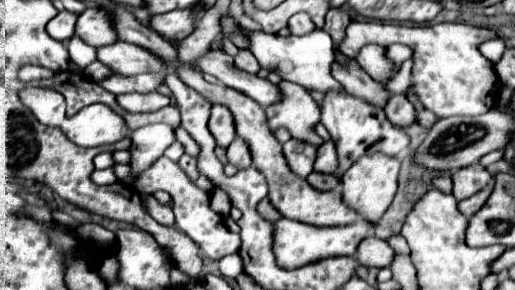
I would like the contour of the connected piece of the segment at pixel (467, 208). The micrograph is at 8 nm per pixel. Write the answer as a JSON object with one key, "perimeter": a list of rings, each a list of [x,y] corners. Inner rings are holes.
{"perimeter":[[[491,185],[485,187],[485,189],[481,189],[481,193],[475,193],[473,197],[459,201],[459,203],[457,203],[457,209],[459,209],[465,217],[471,217],[471,215],[475,215],[475,213],[481,209],[481,205],[487,201],[489,193],[491,193]]]}

